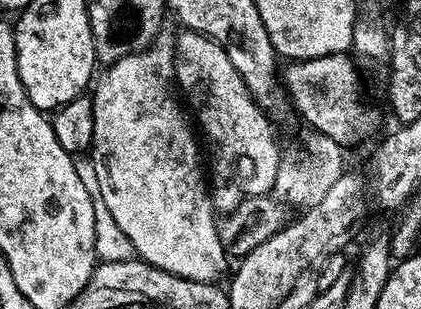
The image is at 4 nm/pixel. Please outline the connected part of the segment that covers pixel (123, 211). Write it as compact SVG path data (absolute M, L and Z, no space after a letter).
M166 35L156 37L150 47L132 51L129 55L125 55L111 65L106 66L98 74L97 80L94 82L93 90L95 89L95 93L92 92L90 94L90 99L93 103L93 139L91 140L89 156L94 169L97 171L97 179L101 183L101 199L105 199L105 207L109 207L109 215L113 215L117 227L121 227L121 231L125 231L125 235L129 235L129 243L133 243L136 254L146 261L147 264L157 267L161 271L169 271L173 275L184 277L190 281L209 281L215 283L220 280L218 277L227 269L229 254L223 248L219 238L217 217L214 217L216 214L213 212L213 197L209 192L208 178L205 176L205 161L204 158L203 161L199 158L201 141L197 136L196 126L193 124L188 110L184 108L180 98L173 92L174 76L175 51L172 38L170 36L167 38Z

